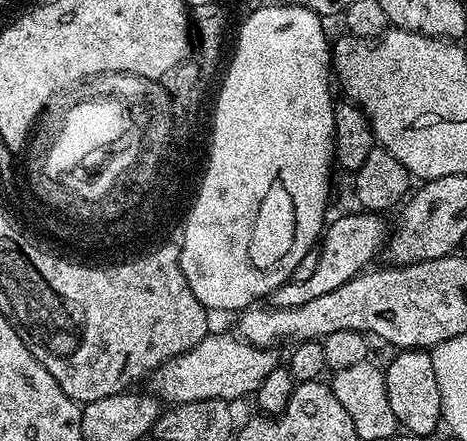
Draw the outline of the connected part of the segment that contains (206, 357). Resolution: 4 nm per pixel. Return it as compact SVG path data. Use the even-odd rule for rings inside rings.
M205 335L200 345L157 367L152 372L153 394L159 400L167 399L167 404L170 405L205 399L235 401L234 399L242 399L245 395L253 396L260 381L264 381L264 377L272 373L276 365L275 352L265 347L254 347L251 343L230 335Z

